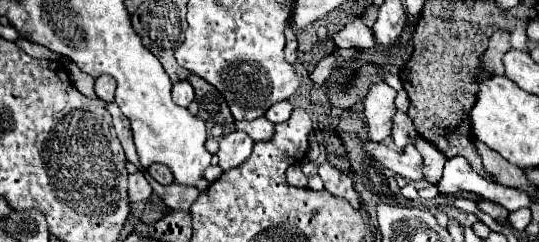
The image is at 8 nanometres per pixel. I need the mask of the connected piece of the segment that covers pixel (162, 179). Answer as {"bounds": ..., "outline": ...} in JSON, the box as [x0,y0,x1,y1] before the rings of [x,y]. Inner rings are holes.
{"bounds":[147,165,173,185],"outline":[[[151,165],[149,169],[147,169],[147,173],[157,181],[157,183],[161,183],[161,185],[169,185],[169,183],[173,183],[173,173],[169,171],[169,167],[165,167],[165,165]]]}

